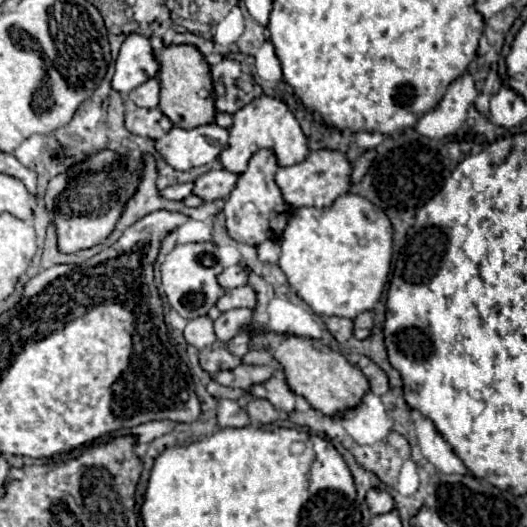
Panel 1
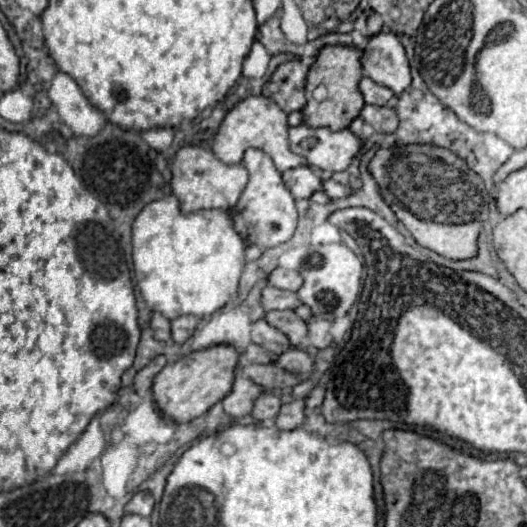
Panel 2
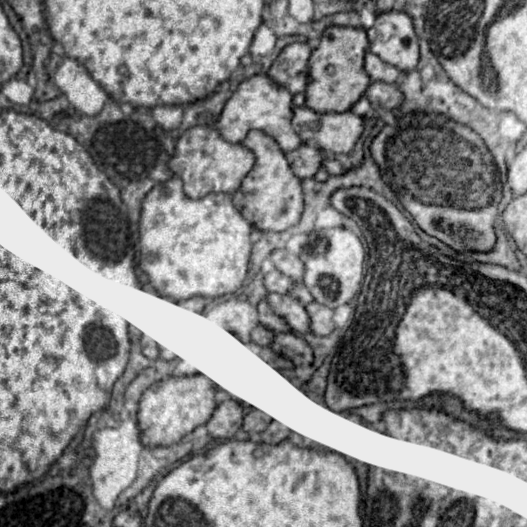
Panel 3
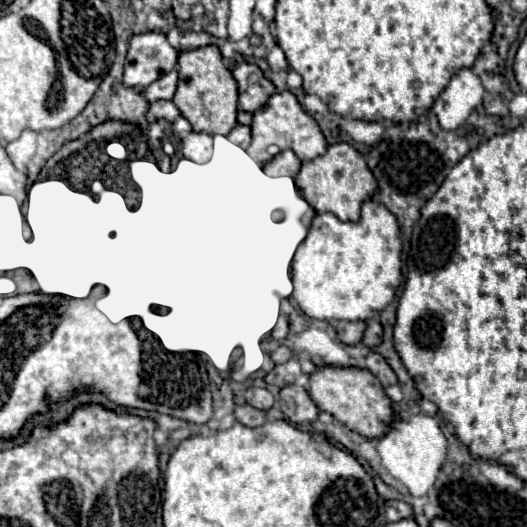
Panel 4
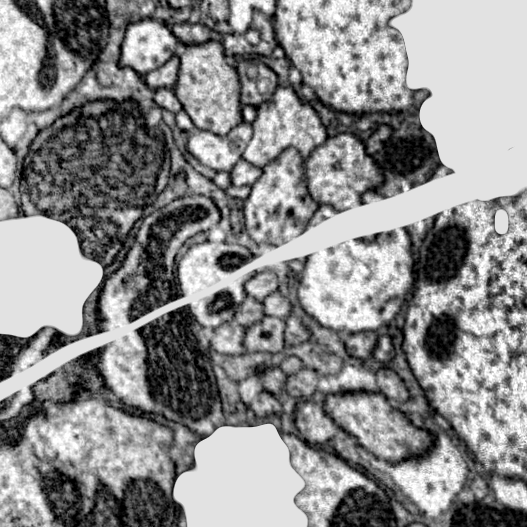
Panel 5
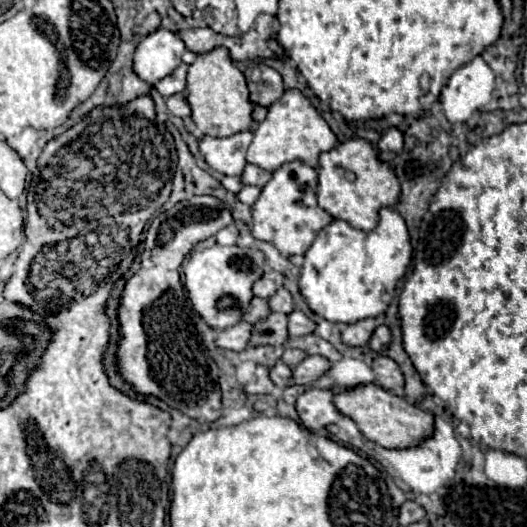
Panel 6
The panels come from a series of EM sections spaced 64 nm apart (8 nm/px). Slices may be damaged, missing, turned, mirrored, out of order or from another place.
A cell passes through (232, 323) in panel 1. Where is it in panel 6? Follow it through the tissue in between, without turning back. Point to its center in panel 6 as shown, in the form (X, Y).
(275, 331)

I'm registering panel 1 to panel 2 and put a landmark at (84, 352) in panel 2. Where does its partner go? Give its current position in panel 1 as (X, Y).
(442, 352)

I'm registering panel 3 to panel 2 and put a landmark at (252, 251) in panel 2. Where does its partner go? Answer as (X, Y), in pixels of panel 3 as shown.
(262, 233)

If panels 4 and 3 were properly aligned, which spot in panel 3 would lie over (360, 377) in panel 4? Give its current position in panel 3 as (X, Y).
(158, 392)

